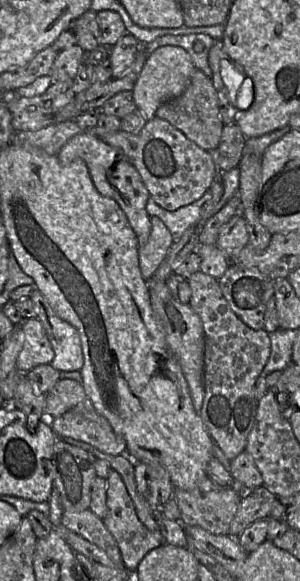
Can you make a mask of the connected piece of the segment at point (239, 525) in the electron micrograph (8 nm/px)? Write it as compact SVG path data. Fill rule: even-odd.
M265 486L246 491L241 497L238 511L230 524L228 535L237 538L243 530L270 515L276 496Z

